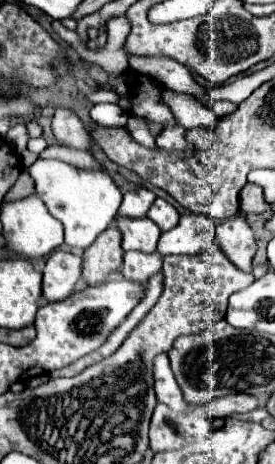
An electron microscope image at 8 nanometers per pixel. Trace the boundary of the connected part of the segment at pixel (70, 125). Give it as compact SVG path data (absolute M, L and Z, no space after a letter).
M61 107L55 109L53 133L55 133L55 139L65 147L79 149L79 151L91 151L93 147L91 133L83 127L81 119L69 109L61 109Z

